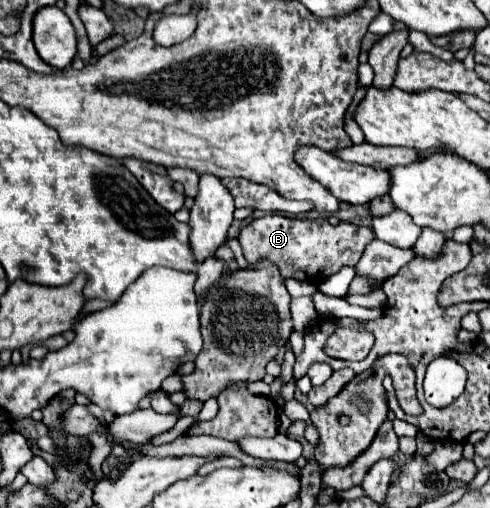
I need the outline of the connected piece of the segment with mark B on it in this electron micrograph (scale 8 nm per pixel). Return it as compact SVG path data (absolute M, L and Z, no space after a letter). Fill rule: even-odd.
M266 214L252 220L242 228L238 242L248 264L258 264L260 260L278 266L282 278L296 278L304 282L320 284L328 276L336 274L342 266L356 266L366 244L374 240L374 232L366 226L356 226L352 222L340 222L332 226L326 220L298 220L286 218L282 214Z

